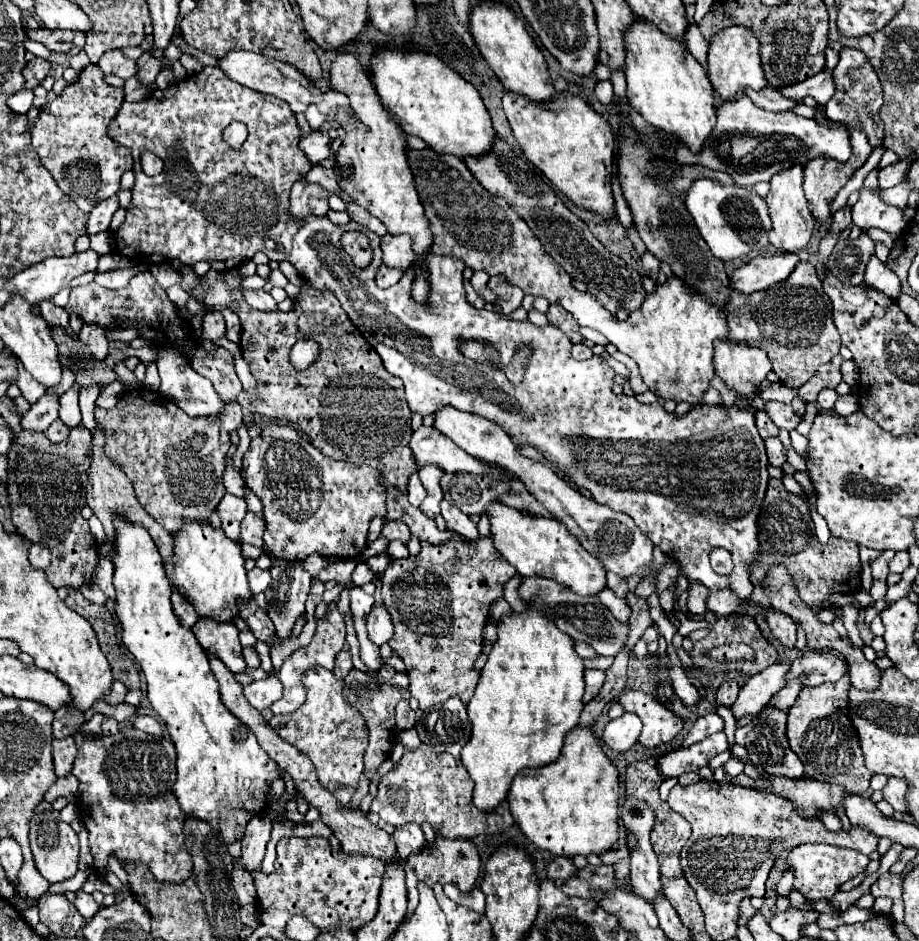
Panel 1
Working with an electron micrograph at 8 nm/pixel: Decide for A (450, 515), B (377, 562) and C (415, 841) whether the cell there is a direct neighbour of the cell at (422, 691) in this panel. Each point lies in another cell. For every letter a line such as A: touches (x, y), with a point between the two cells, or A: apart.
A: touches (469, 540)
B: touches (386, 569)
C: apart

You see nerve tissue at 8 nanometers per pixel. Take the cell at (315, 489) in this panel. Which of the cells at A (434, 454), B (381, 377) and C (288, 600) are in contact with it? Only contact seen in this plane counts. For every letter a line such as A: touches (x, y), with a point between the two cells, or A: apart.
A: apart
B: touches (341, 460)
C: touches (293, 559)

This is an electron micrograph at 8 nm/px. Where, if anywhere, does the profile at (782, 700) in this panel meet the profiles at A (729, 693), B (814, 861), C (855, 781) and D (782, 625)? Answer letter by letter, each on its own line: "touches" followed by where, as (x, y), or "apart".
A: apart
B: apart
C: touches (796, 698)
D: apart

